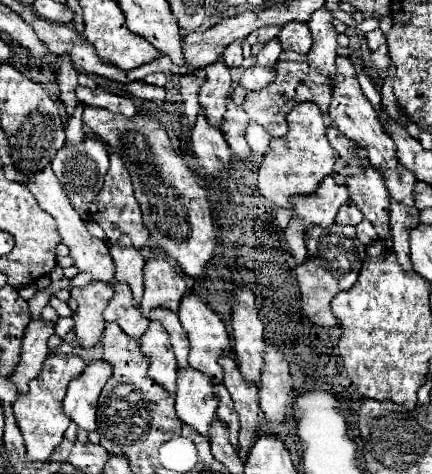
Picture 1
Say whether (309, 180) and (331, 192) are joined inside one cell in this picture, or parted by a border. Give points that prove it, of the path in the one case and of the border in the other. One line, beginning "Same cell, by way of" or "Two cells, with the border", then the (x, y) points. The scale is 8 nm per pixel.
Two cells, with the border (292, 208), (293, 197), (312, 195), (320, 186), (320, 182), (326, 176), (331, 175)

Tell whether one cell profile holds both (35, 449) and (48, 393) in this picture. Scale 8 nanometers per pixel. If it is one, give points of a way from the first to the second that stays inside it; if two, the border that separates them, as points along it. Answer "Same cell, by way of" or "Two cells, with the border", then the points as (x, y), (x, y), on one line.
Same cell, by way of (49, 412)

